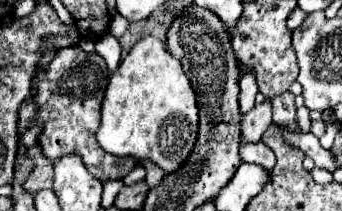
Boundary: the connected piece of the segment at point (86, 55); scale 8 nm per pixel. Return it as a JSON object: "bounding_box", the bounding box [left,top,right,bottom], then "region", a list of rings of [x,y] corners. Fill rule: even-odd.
{"bounding_box":[30,46,138,182],"region":[[[78,46],[72,48],[62,48],[54,54],[52,62],[38,72],[34,80],[34,104],[38,104],[38,116],[30,128],[40,126],[38,134],[38,144],[42,148],[42,154],[56,162],[58,158],[66,154],[78,154],[84,162],[84,166],[100,180],[100,182],[110,182],[110,180],[122,180],[136,164],[138,160],[134,158],[122,158],[122,156],[112,156],[100,148],[96,142],[96,130],[100,124],[100,104],[102,96],[108,84],[108,72],[106,72],[106,62],[98,52],[84,52]]]}

